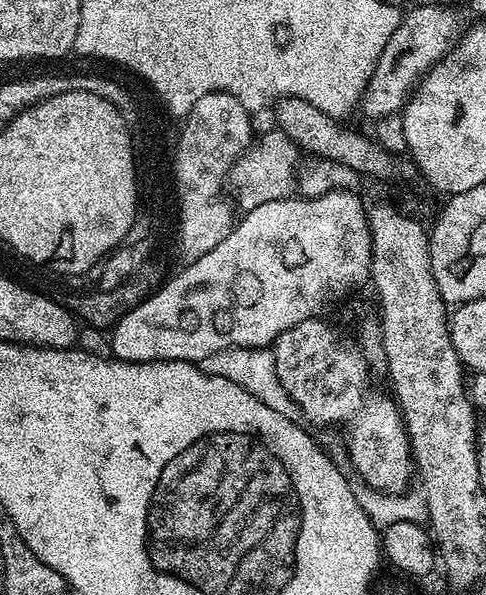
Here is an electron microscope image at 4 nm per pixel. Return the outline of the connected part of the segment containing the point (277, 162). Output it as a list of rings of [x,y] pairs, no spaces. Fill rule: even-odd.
[[[273,128],[263,135],[234,163],[229,175],[229,186],[233,190],[234,203],[240,211],[246,212],[261,204],[290,197],[297,186],[298,160],[301,152],[283,130]],[[295,167],[295,168],[294,168]],[[241,208],[241,209],[240,209]]]

